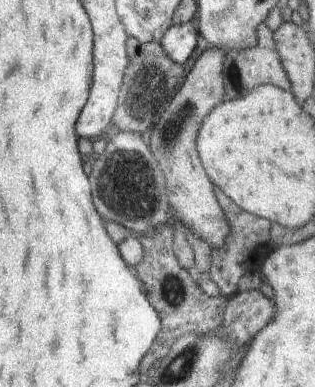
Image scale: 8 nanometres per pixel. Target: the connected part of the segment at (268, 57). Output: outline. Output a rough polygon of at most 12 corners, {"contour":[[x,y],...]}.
{"contour":[[258,25],[255,47],[227,50],[222,69],[226,99],[271,84],[291,83],[272,31]]}

